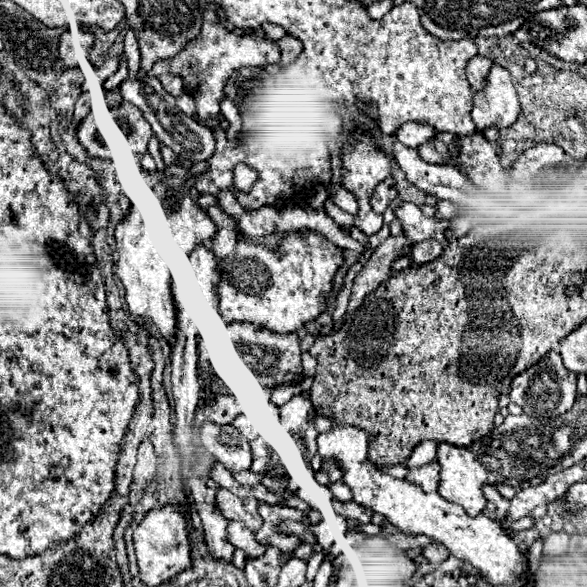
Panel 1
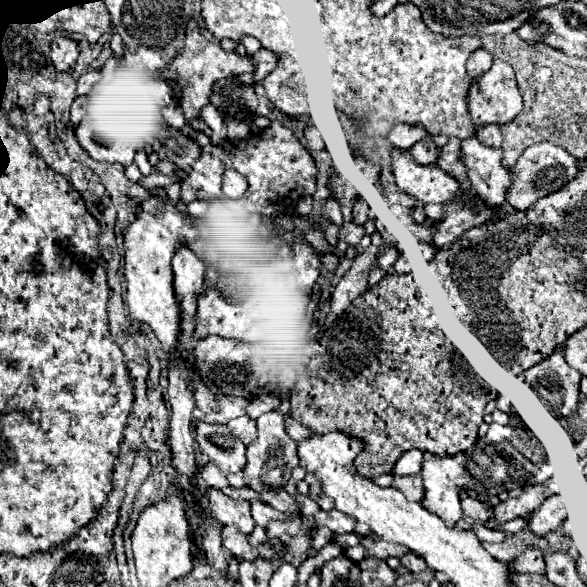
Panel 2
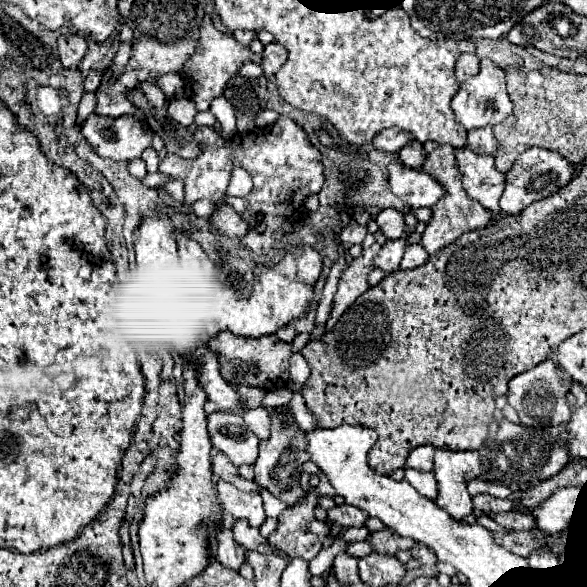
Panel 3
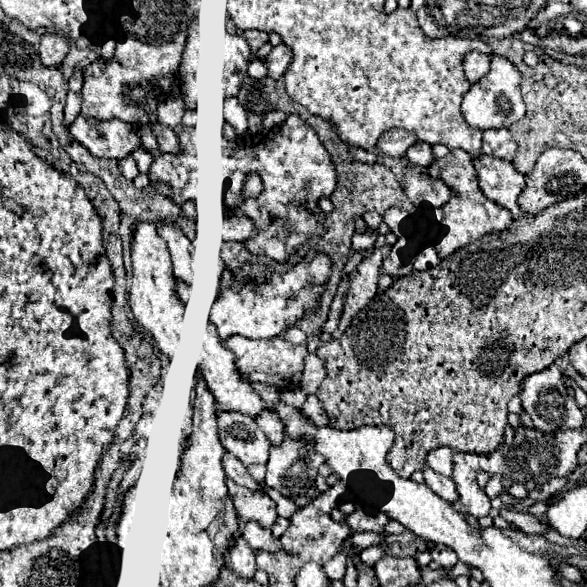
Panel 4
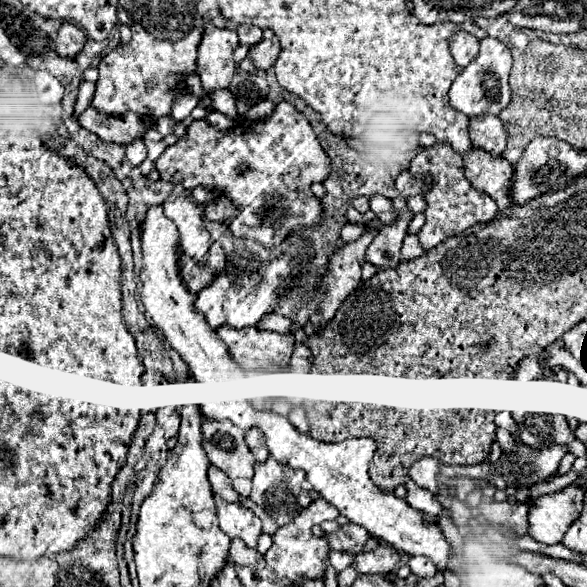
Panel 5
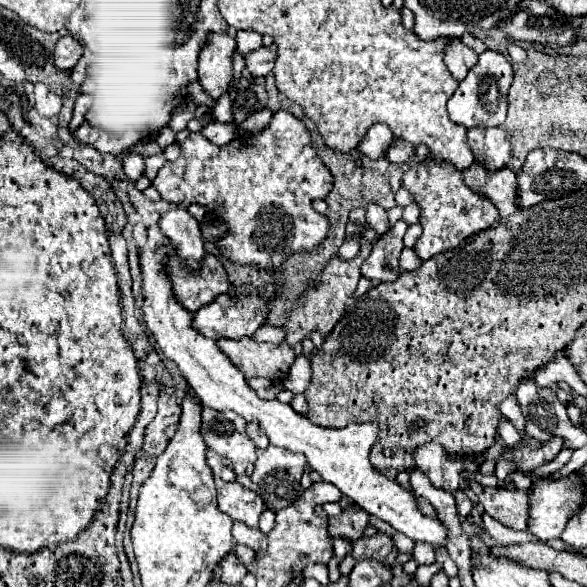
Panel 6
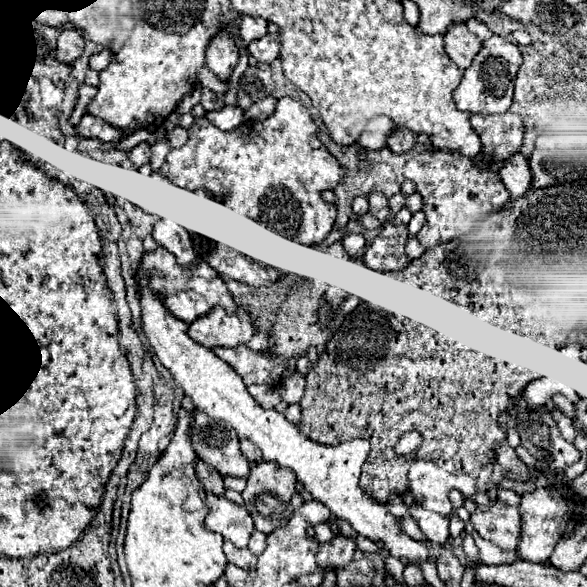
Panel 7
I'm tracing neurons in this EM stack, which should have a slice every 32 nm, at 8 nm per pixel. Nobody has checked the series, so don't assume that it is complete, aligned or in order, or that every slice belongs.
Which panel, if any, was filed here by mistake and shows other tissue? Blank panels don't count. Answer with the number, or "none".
none

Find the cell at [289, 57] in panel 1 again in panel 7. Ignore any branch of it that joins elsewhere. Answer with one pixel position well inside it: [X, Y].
[266, 50]

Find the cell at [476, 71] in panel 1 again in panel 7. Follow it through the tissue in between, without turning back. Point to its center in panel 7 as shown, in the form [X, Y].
[461, 45]

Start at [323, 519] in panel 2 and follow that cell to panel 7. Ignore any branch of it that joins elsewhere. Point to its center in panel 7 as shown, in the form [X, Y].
[334, 556]

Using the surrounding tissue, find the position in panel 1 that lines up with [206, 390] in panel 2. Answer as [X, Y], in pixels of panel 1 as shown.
[210, 388]

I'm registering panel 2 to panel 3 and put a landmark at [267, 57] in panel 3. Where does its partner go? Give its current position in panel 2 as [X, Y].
[253, 64]

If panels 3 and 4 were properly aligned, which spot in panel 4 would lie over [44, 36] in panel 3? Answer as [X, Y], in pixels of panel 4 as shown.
[26, 34]

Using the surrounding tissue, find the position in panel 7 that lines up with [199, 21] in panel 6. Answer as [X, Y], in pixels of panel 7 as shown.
[206, 6]

